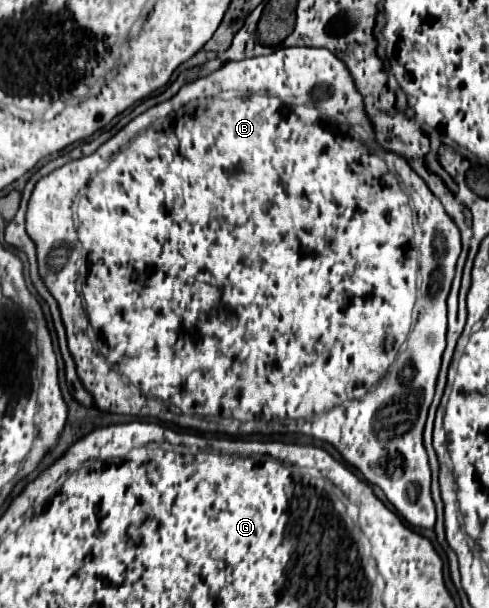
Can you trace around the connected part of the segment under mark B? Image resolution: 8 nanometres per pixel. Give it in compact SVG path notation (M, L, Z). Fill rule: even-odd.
M281 46L281 47L279 47L279 48L278 48L278 49L277 49L277 50L275 50L275 52L273 52L273 54L269 54L269 56L255 56L255 58L245 58L245 60L239 60L239 62L227 62L227 64L225 64L225 66L221 66L221 68L219 68L219 70L215 70L215 72L211 72L211 74L209 74L209 76L203 76L203 78L197 78L197 80L195 80L195 82L189 82L189 84L185 84L185 86L181 86L181 90L179 90L179 92L177 92L177 94L175 94L175 96L173 96L173 98L171 98L171 100L167 100L167 102L161 102L161 104L157 104L157 106L153 106L153 108L149 108L149 110L147 110L147 112L143 112L143 114L139 114L139 116L137 116L137 118L135 118L135 120L131 120L131 122L129 122L129 124L127 124L127 126L125 126L125 128L121 128L121 130L119 130L119 132L117 132L117 134L115 134L115 136L113 136L113 142L121 142L121 146L117 146L117 150L119 150L119 152L117 152L117 154L113 154L113 158L111 158L111 160L109 160L109 166L105 166L105 164L107 164L107 158L109 158L109 154L111 154L111 152L113 152L113 150L109 150L109 140L107 140L107 142L105 142L105 144L101 144L101 146L99 146L99 148L97 148L97 150L95 150L95 152L93 152L93 154L89 154L89 156L83 156L83 158L79 158L79 160L69 160L69 162L67 162L67 164L63 164L63 166L61 166L61 168L55 168L55 170L53 170L53 172L51 172L51 174L47 174L47 176L43 176L43 178L41 178L41 180L39 180L39 182L37 182L37 184L35 184L35 190L33 190L33 194L31 194L31 200L29 200L29 208L27 208L27 234L29 234L29 236L31 236L31 238L33 238L33 242L37 242L37 258L39 258L39 274L41 274L41 278L43 278L43 280L45 280L45 284L47 284L47 288L49 288L49 292L51 292L51 294L53 294L53 296L55 296L55 300L57 300L57 302L59 302L59 308L61 308L61 316L63 316L63 324L65 324L65 330L67 330L67 342L69 342L69 350L71 350L71 354L73 354L73 358L75 358L75 364L77 364L77 374L79 374L79 378L81 378L81 382L83 382L83 384L85 384L85 388L87 388L87 390L89 390L89 392L91 392L91 394L93 394L93 400L95 400L95 406L97 406L97 408L99 408L99 410L107 410L107 412L115 412L115 414L129 414L129 416L155 416L155 418L159 418L159 420L161 420L161 422L175 422L175 424L179 424L179 426L187 426L187 428L195 428L195 430L201 430L201 432L225 432L225 434L239 434L239 432L241 432L241 434L249 434L249 432L265 432L265 434L269 434L269 432L303 432L303 434L309 434L309 436L313 436L313 438L317 438L317 440L325 440L325 442L329 442L329 444L333 444L333 446L335 446L335 448L337 448L337 450L339 450L339 454L341 454L341 456L343 456L343 458L345 458L345 462L349 462L349 464L351 464L351 466L355 466L355 468L357 468L357 470L359 470L359 472L361 472L361 474L363 474L363 476L365 476L365 480L367 480L367 482L371 482L371 484L377 484L377 486L379 486L379 488L381 488L381 490L383 490L383 492L385 492L385 496L387 496L387 500L389 500L389 502L391 502L391 504L393 504L393 506L395 506L395 508L397 508L397 510L399 510L399 514L401 514L401 516L403 516L403 518L405 518L405 520L407 520L407 522L409 522L409 524L411 524L411 526L413 526L413 528L433 528L433 526L435 526L435 504L433 504L433 500L431 500L431 490L429 490L429 484L431 484L431 470L429 470L429 462L427 462L427 452L425 452L425 446L423 446L423 426L425 426L425 420L427 420L427 410L429 410L429 404L431 404L431 400L433 400L433 392L435 392L435 382L437 382L437 374L439 374L439 368L441 368L441 356L443 356L443 350L445 350L445 332L447 332L447 304L445 304L445 300L447 300L447 294L449 294L449 288L451 288L451 280L453 280L453 274L455 274L455 262L457 262L457 258L459 258L459 252L461 252L461 238L459 238L459 228L457 228L457 226L455 226L455 222L453 222L453 220L451 220L451 218L449 218L449 216L447 216L447 212L445 212L445 210L443 210L443 206L441 206L441 202L439 202L439 198L435 198L435 196L433 196L433 192L431 192L431 190L429 190L429 188L427 188L427 184L425 184L425 182L423 182L423 180L421 180L421 178L419 178L419 176L417 176L417 174L415 174L415 172L413 172L413 170L411 170L411 166L409 166L409 164L407 164L407 162L405 162L405 160L403 160L403 158L399 158L399 156L395 156L395 154L387 154L387 152L383 152L383 150L381 150L381 148L379 148L379 146L377 146L377 142L375 142L375 138L373 138L373 126L371 126L371 122L369 122L369 118L367 118L367 114L365 114L365 110L363 110L363 98L361 98L361 94L359 94L359 92L357 92L357 88L355 88L355 84L353 84L353 80L351 80L351 74L349 74L349 70L347 70L347 66L345 66L345 64L343 64L343 62L341 62L341 60L337 60L337 58L335 58L335 56L333 56L333 54L331 54L331 52L329 52L329 50L327 50L327 48L315 48L315 47L305 47L305 46L303 46L303 47L298 47L298 46L296 46L296 47L282 47L282 46ZM347 152L359 152L359 154L353 154L353 158L349 158L349 160L347 160ZM386 162L393 162L393 166L395 166L395 168L397 168L397 174L399 174L399 178L397 178L397 174L393 174L393 172L389 172L389 168L387 168L387 164L385 164L385 163L386 163ZM79 273L81 273L81 274L83 274L83 276L84 276L84 275L85 275L85 282L81 282L81 294L79 294L79 290L77 290L77 279L78 279L78 275L79 275ZM89 322L91 322L91 326L93 326L93 328L95 328L95 330L97 330L97 332L99 332L99 334L101 334L101 338L103 338L103 344L105 344L105 346L107 346L107 356L103 356L103 354L97 354L97 352L95 352L95 348L93 348L93 342L91 342L91 338L89 338ZM375 382L377 382L377 386L375 386L375 388L373 388L373 390L369 390L369 386L371 386L371 384L375 384Z

